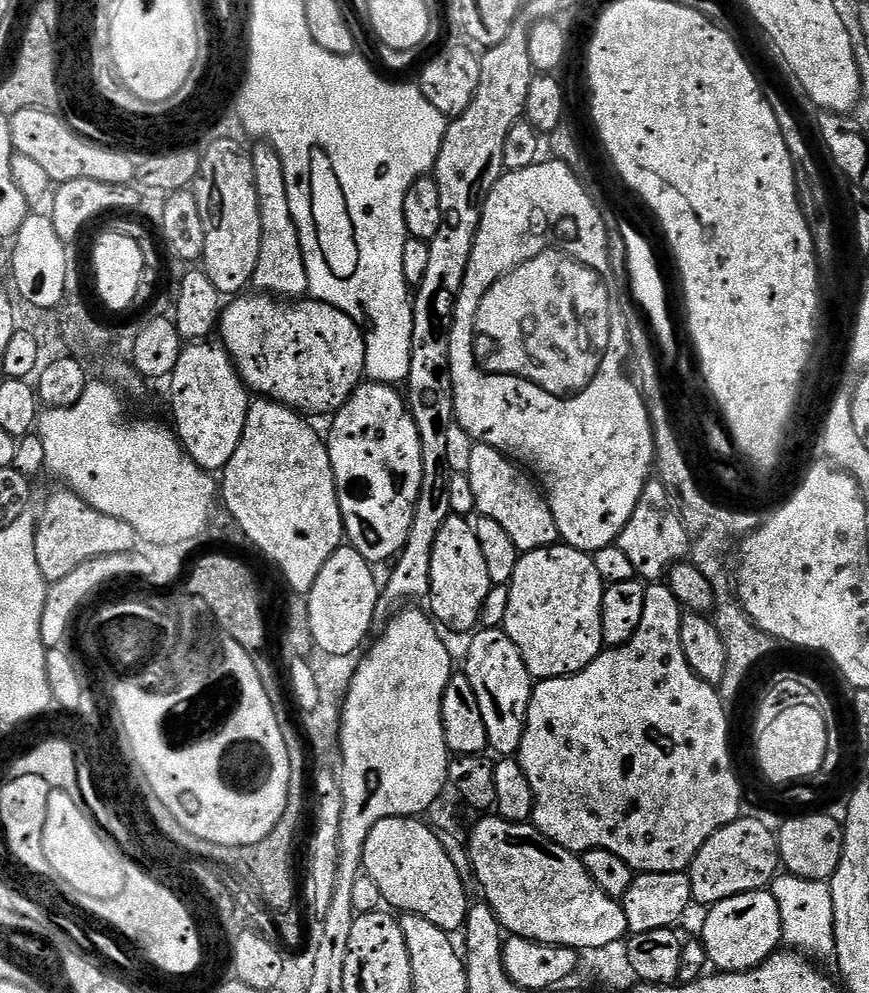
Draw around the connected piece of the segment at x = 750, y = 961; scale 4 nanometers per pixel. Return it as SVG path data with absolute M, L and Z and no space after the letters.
M771 891L726 898L709 907L706 914L704 929L698 936L708 955L708 964L721 973L750 972L758 965L765 964L781 947L784 938L782 918Z

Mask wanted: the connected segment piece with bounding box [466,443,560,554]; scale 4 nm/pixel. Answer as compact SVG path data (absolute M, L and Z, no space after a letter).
M475 443L470 452L470 468L466 475L475 511L485 520L498 523L506 531L520 553L553 547L559 541L559 531L553 519L553 509L539 485L528 472L506 458L500 451Z

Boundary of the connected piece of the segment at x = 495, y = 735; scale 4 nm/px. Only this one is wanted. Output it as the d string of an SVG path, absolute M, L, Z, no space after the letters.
M501 627L482 629L477 629L472 634L472 643L462 674L475 692L478 714L485 726L487 747L494 750L499 757L510 758L520 751L534 677L519 648L514 646L514 642Z

